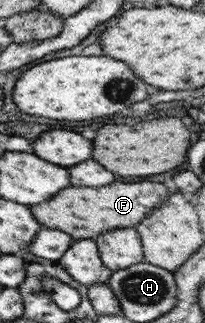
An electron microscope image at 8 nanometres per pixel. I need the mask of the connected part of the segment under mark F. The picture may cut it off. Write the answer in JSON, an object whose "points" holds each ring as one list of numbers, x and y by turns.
{"points":[[142,181,134,184,110,184,102,188,64,188,48,202,29,205,34,218,43,228,65,231,76,239,94,239,99,234,140,224,170,196,168,186,160,182]]}

